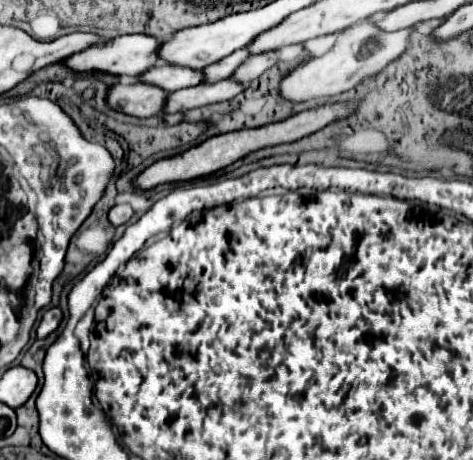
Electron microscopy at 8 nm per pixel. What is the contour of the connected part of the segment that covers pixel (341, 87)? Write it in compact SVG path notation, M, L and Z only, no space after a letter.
M364 21L354 27L348 27L346 31L340 33L336 45L326 55L314 57L314 59L306 61L304 65L300 65L298 69L294 69L282 81L280 91L286 99L296 101L296 103L316 99L316 97L340 95L344 91L350 91L350 89L358 87L358 83L362 83L364 79L378 75L392 61L396 61L406 51L406 45L410 43L410 37L414 31L416 31L416 27L386 33L386 31L378 29L372 21Z

